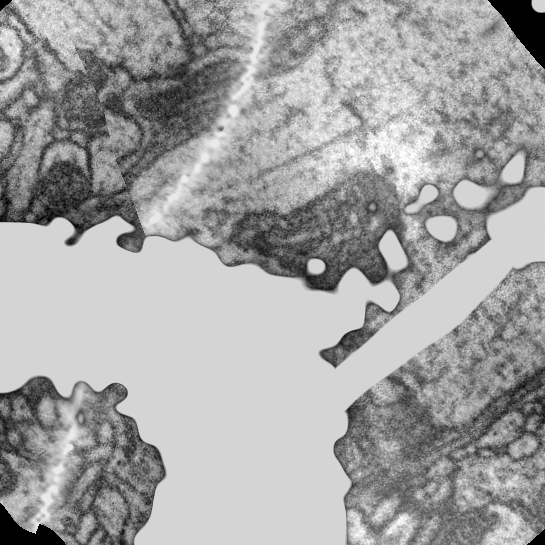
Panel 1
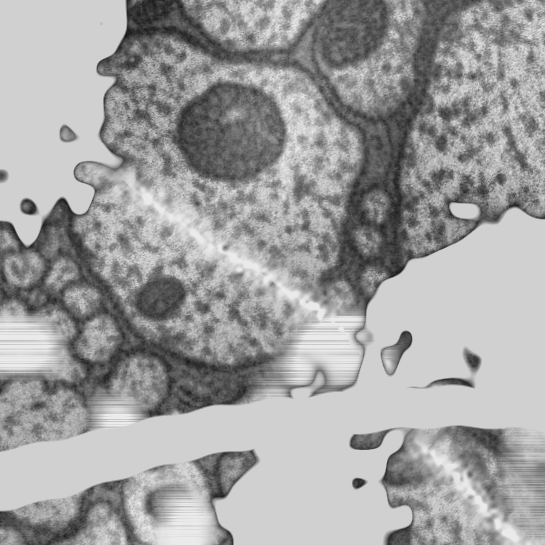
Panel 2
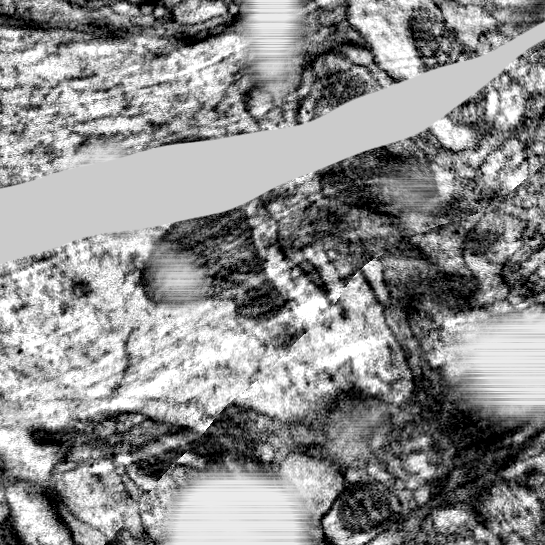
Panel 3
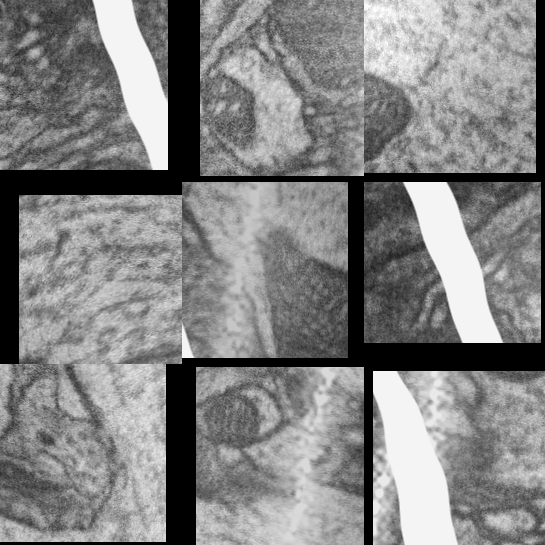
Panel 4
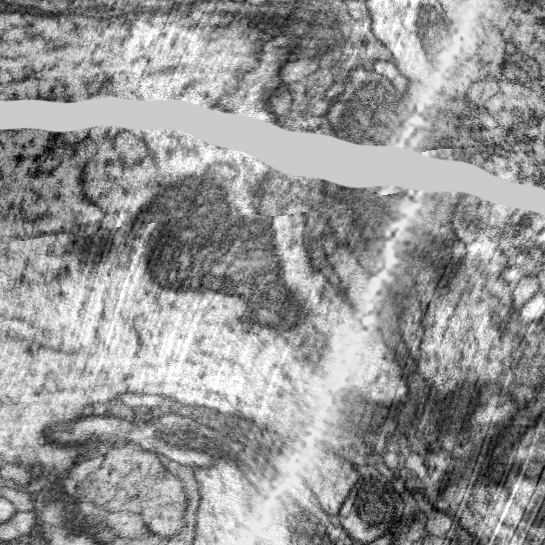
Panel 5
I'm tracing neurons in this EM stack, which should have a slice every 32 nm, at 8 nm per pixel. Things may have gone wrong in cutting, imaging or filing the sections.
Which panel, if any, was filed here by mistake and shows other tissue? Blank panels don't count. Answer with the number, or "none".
2

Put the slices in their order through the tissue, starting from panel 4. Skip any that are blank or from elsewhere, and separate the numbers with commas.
4, 1, 3, 5

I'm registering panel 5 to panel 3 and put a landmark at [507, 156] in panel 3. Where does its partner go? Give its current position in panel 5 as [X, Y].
[485, 85]

